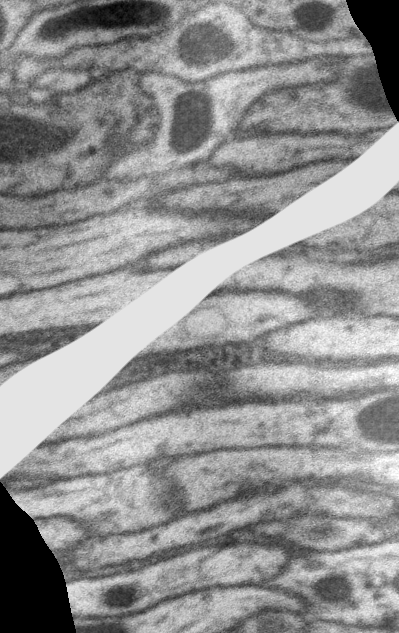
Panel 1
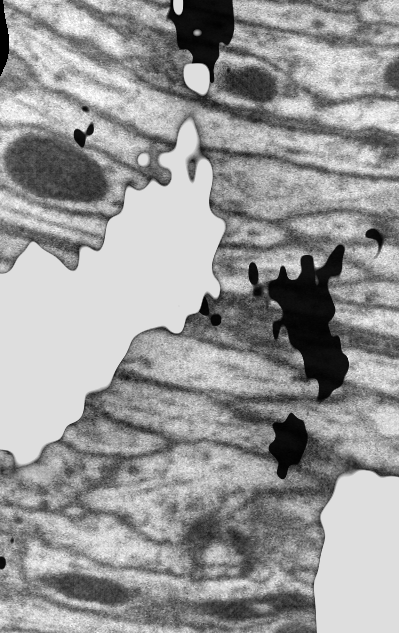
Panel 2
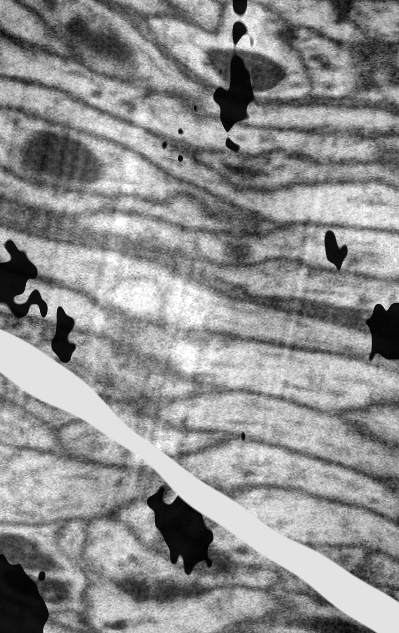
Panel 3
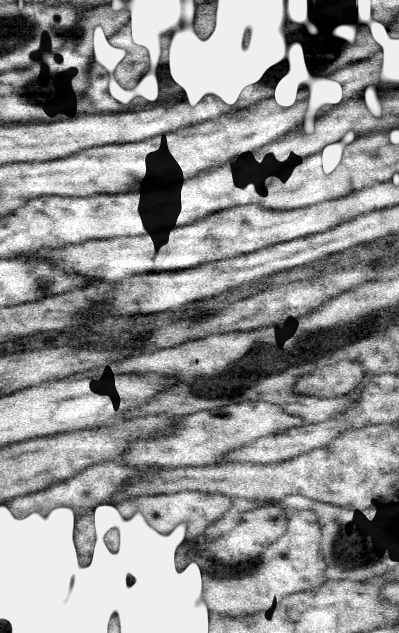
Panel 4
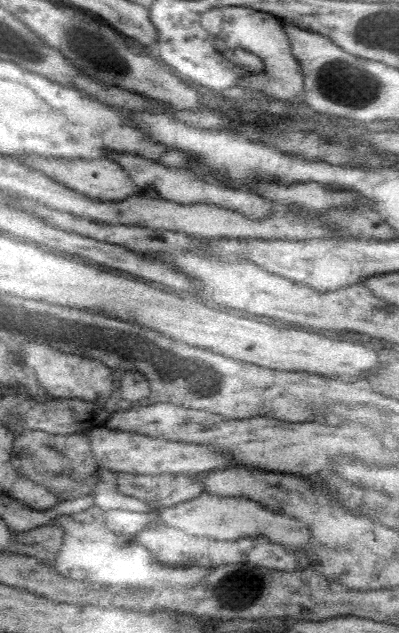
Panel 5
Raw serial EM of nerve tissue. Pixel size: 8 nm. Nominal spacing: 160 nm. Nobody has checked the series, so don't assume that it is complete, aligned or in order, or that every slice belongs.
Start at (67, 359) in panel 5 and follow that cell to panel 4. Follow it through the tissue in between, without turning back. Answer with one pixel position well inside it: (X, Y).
(331, 382)

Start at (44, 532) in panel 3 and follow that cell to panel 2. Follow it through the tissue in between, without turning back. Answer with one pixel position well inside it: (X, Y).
(229, 603)

